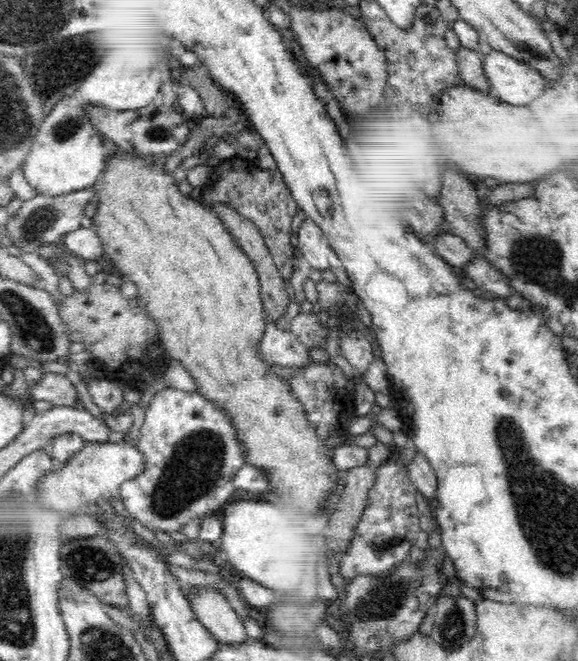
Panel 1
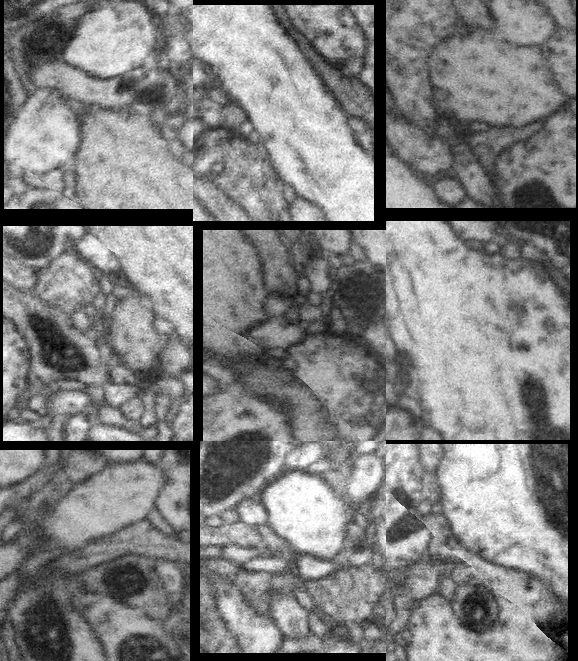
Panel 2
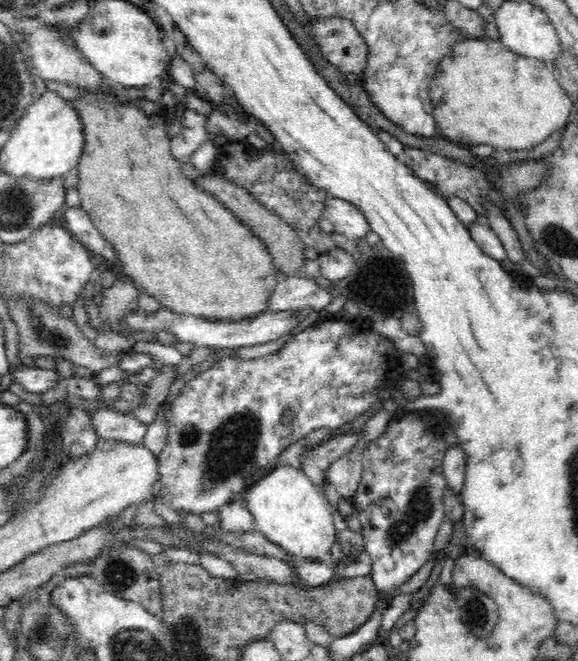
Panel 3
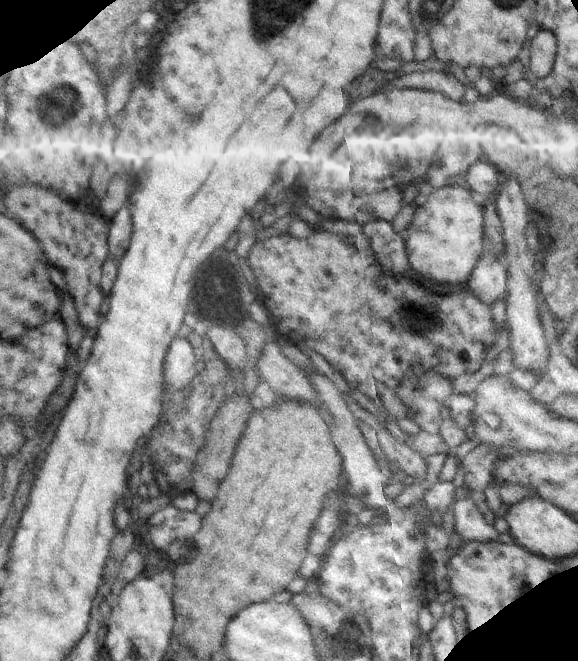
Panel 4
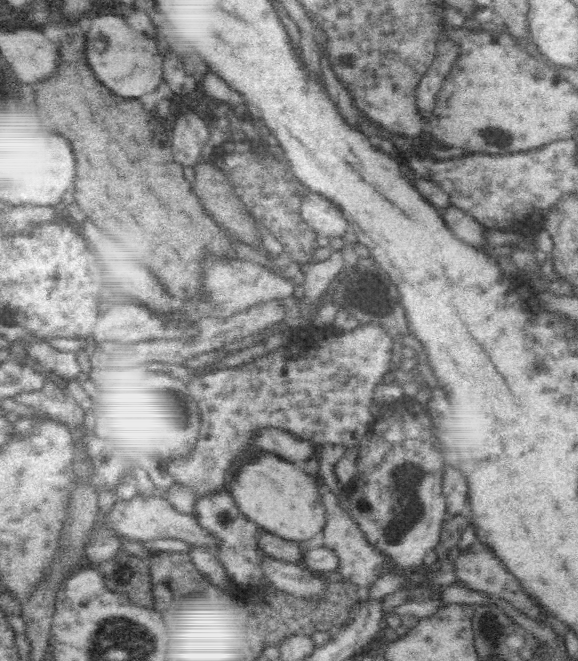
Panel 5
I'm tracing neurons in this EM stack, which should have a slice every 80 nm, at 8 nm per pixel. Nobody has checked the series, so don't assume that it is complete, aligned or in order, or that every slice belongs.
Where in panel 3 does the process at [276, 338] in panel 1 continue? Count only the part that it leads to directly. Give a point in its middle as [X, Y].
[270, 327]

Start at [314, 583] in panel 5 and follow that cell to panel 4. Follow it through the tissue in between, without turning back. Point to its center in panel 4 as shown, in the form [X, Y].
[528, 340]

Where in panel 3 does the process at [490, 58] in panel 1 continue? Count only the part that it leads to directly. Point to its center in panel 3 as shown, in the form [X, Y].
[524, 29]

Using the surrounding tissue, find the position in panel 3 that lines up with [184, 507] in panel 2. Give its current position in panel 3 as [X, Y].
[184, 491]

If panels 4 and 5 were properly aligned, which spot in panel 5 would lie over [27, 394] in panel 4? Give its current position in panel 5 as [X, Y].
[372, 72]

